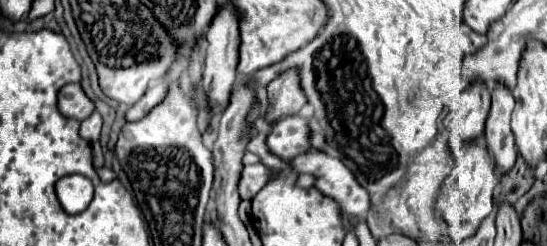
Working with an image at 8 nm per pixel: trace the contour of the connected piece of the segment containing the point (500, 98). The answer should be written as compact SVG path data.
M497 83L491 91L491 111L485 123L485 143L495 157L499 173L507 173L515 159L515 137L511 133L511 111L513 111L513 95L507 85Z

